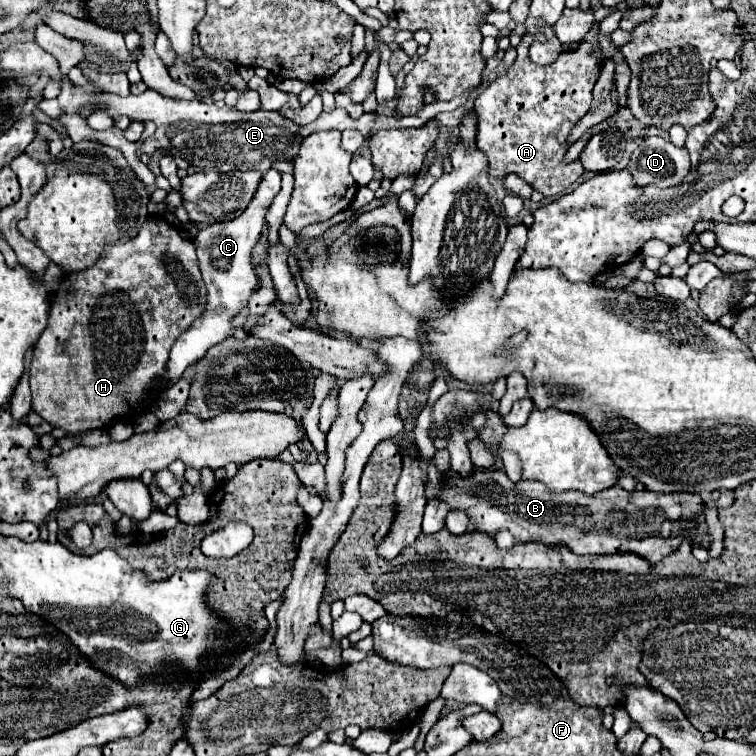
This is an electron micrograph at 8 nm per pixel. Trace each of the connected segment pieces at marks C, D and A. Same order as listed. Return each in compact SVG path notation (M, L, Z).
M269 169L263 175L263 179L259 181L259 189L255 191L255 197L251 199L251 203L239 217L235 217L233 221L227 221L227 223L209 225L195 235L193 243L197 247L199 267L201 267L203 281L209 291L207 311L203 313L203 317L199 321L195 321L191 325L189 331L183 333L183 337L179 337L179 341L175 341L171 355L169 355L167 375L165 375L167 385L173 385L181 377L185 367L199 361L203 357L203 353L207 353L207 349L211 349L211 345L221 343L229 335L234 335L238 340L243 340L247 336L243 329L231 327L231 319L241 311L241 307L247 303L251 293L257 289L257 275L251 265L251 249L255 247L255 243L261 237L261 231L265 227L265 215L267 215L269 205L273 203L275 195L279 193L279 189L281 189L281 173L277 169Z
M647 137L631 155L627 167L637 187L655 185L669 189L681 185L691 169L685 147L675 147L663 137Z
M525 35L517 46L515 65L499 79L495 79L477 99L475 99L475 115L477 115L477 149L483 151L489 159L489 173L493 177L505 177L509 173L517 173L525 179L533 189L543 193L543 197L553 197L571 187L579 175L583 173L579 161L565 165L563 155L567 151L567 137L571 127L589 111L591 107L591 91L599 79L601 61L591 53L589 43L581 43L575 51L563 51L557 61L551 65L535 65L529 61L529 45L533 43L531 35Z

